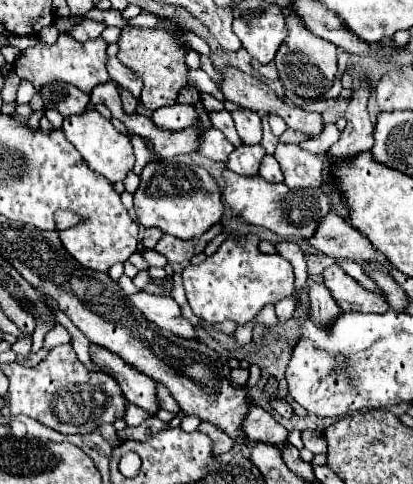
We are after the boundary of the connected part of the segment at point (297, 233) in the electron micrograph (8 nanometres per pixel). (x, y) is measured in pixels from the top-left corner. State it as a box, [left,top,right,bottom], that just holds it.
[223,171,331,239]

